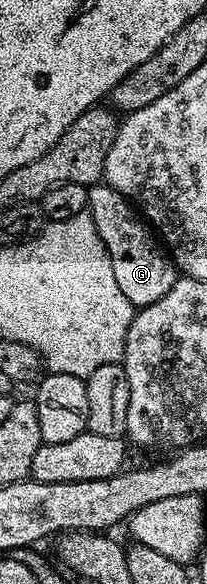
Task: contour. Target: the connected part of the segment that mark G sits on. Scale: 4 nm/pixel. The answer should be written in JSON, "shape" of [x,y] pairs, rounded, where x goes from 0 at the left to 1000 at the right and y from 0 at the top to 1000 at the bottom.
{"shape":[[[464,315],[420,327],[415,365],[440,368],[449,384],[469,384],[469,397],[488,404],[488,411],[527,432],[527,445],[546,452],[546,474],[565,479],[565,488],[585,491],[585,500],[604,500],[604,507],[623,507],[638,521],[662,527],[715,524],[754,519],[778,507],[797,507],[797,502],[816,500],[865,474],[860,461],[744,392],[696,378],[676,361],[638,346],[536,318]]]}

